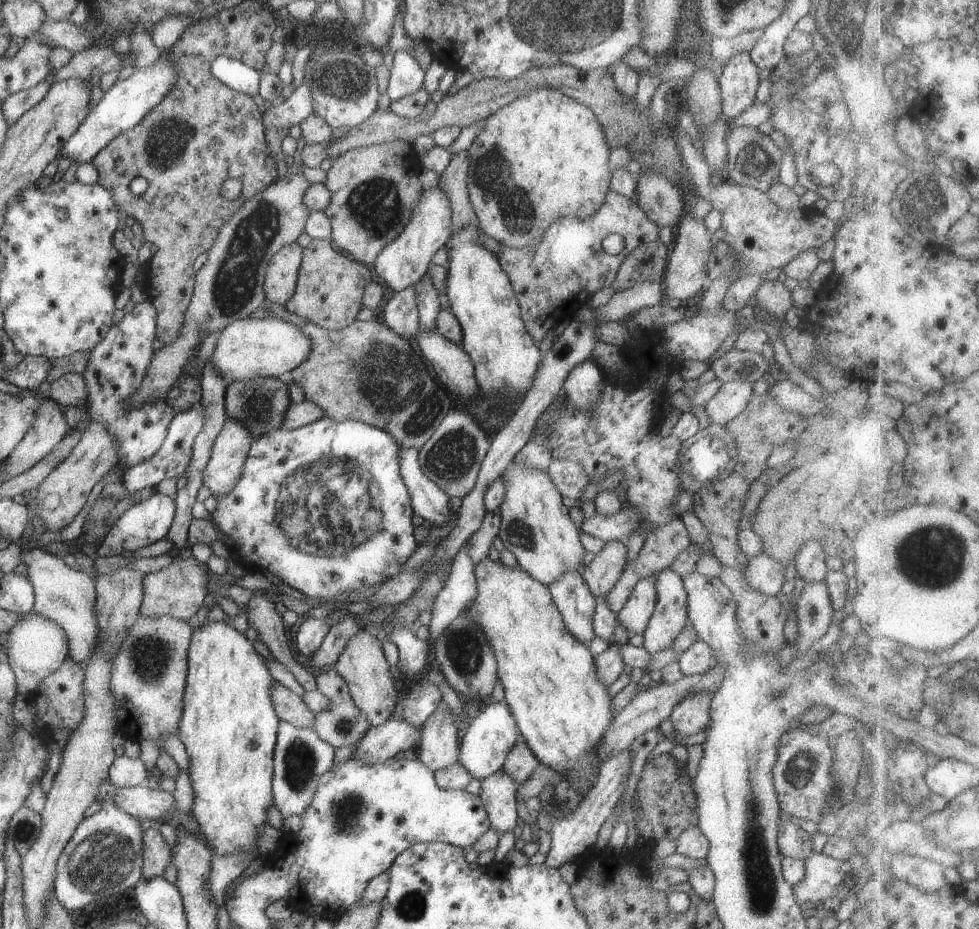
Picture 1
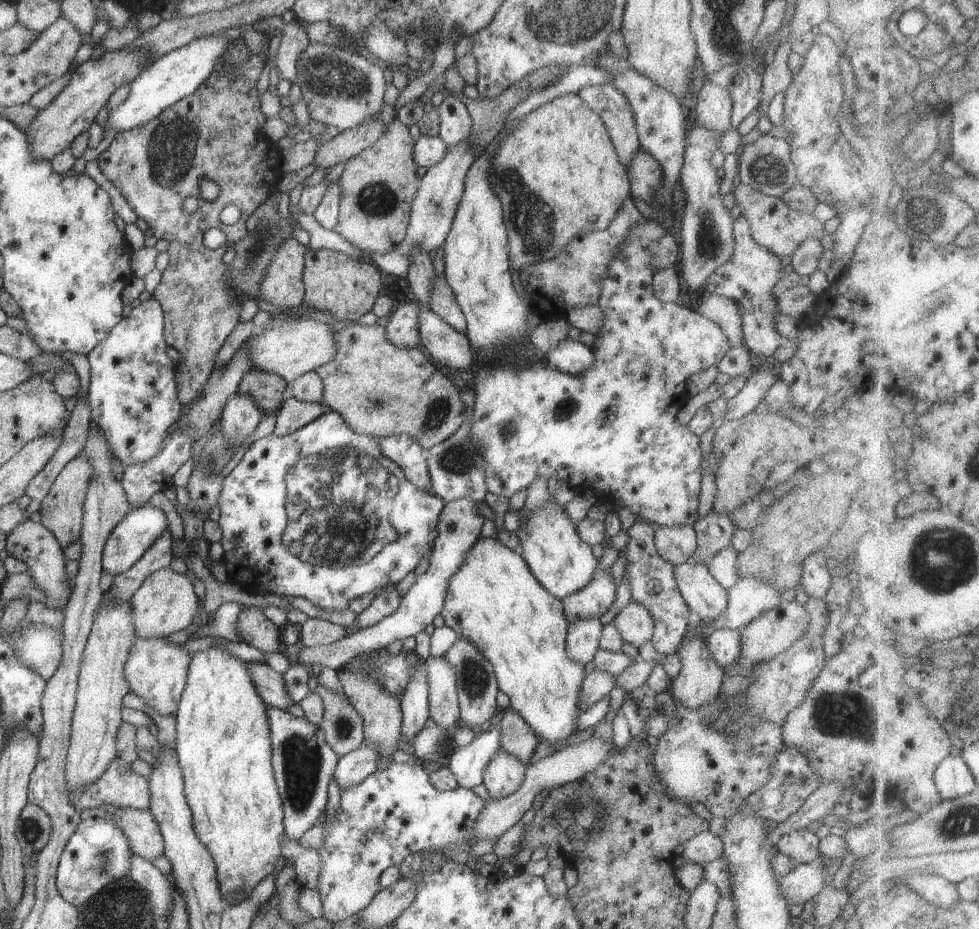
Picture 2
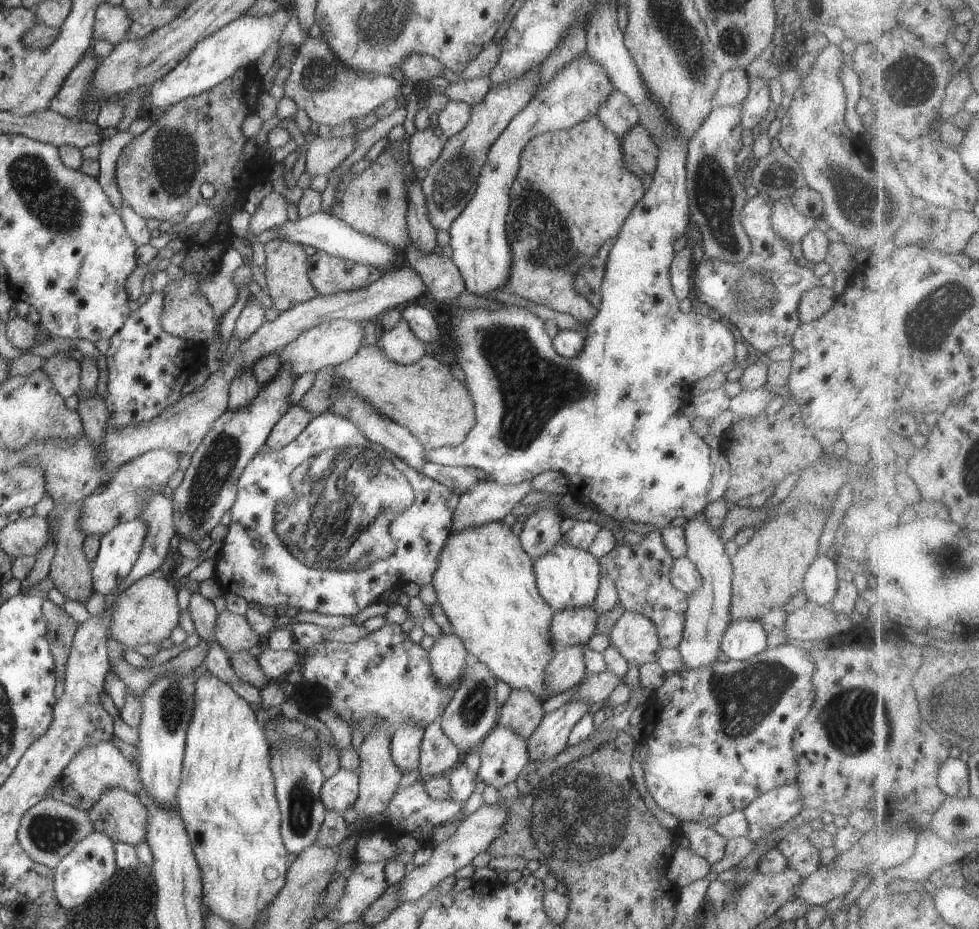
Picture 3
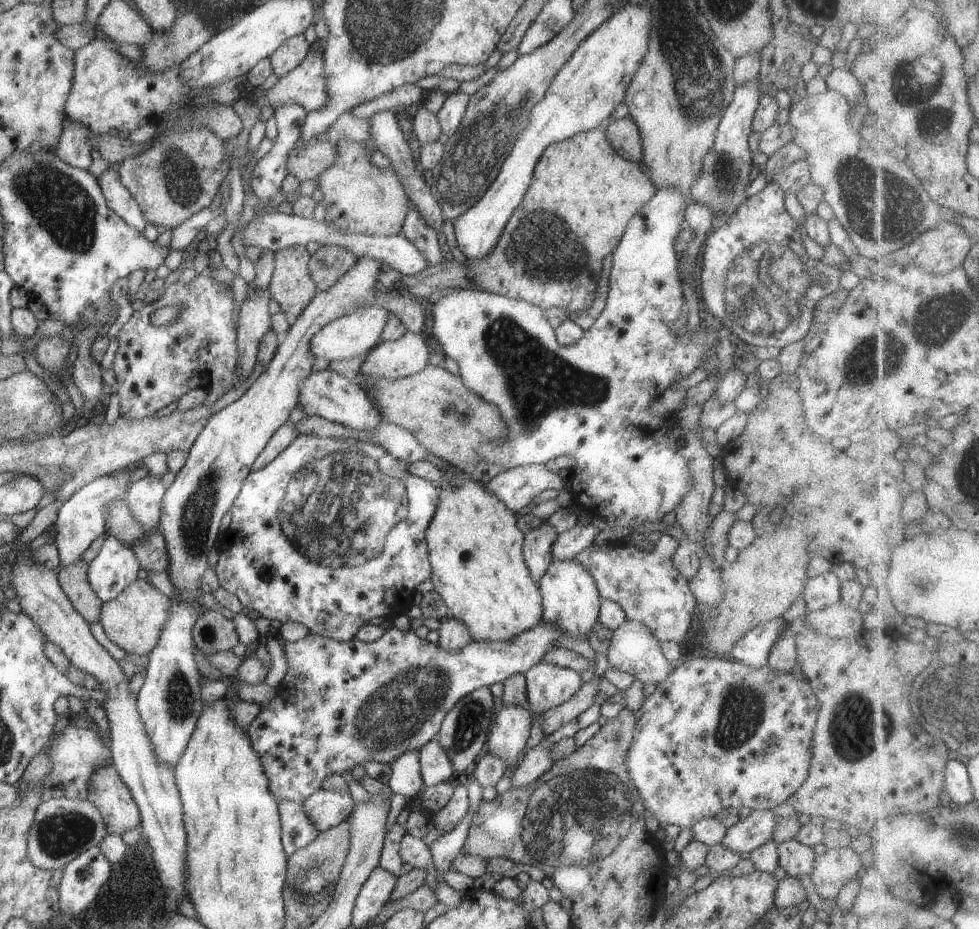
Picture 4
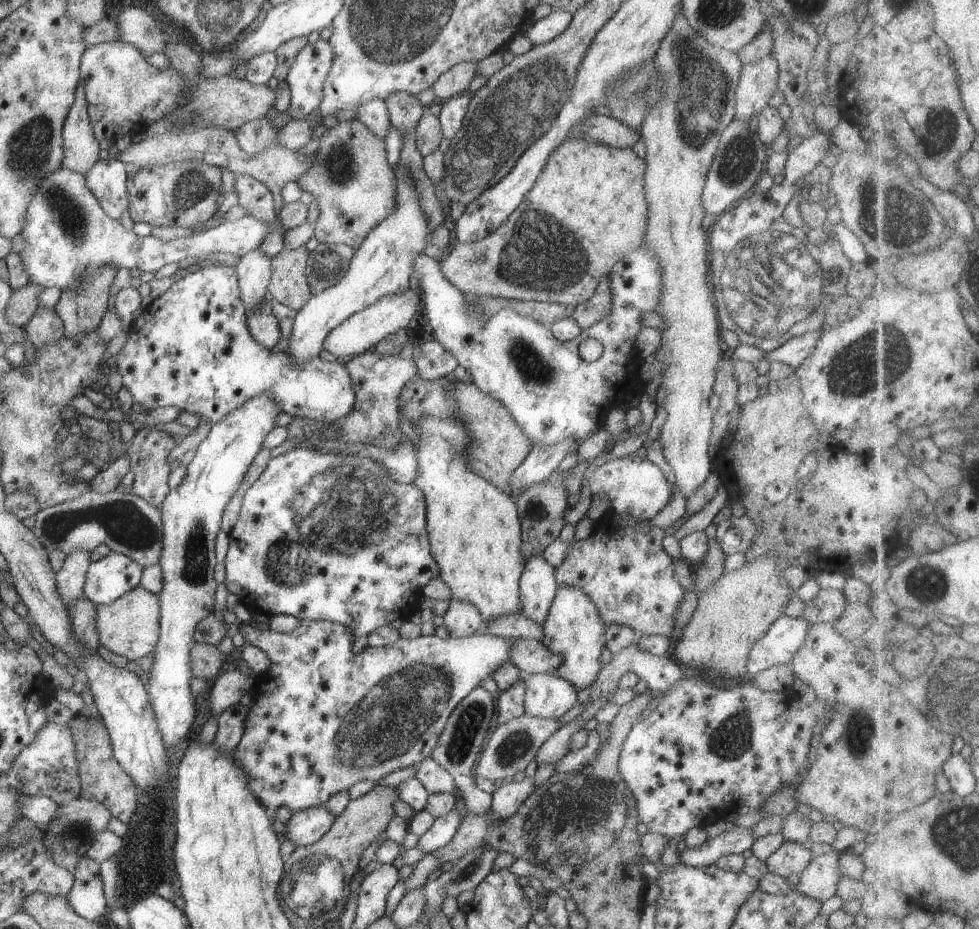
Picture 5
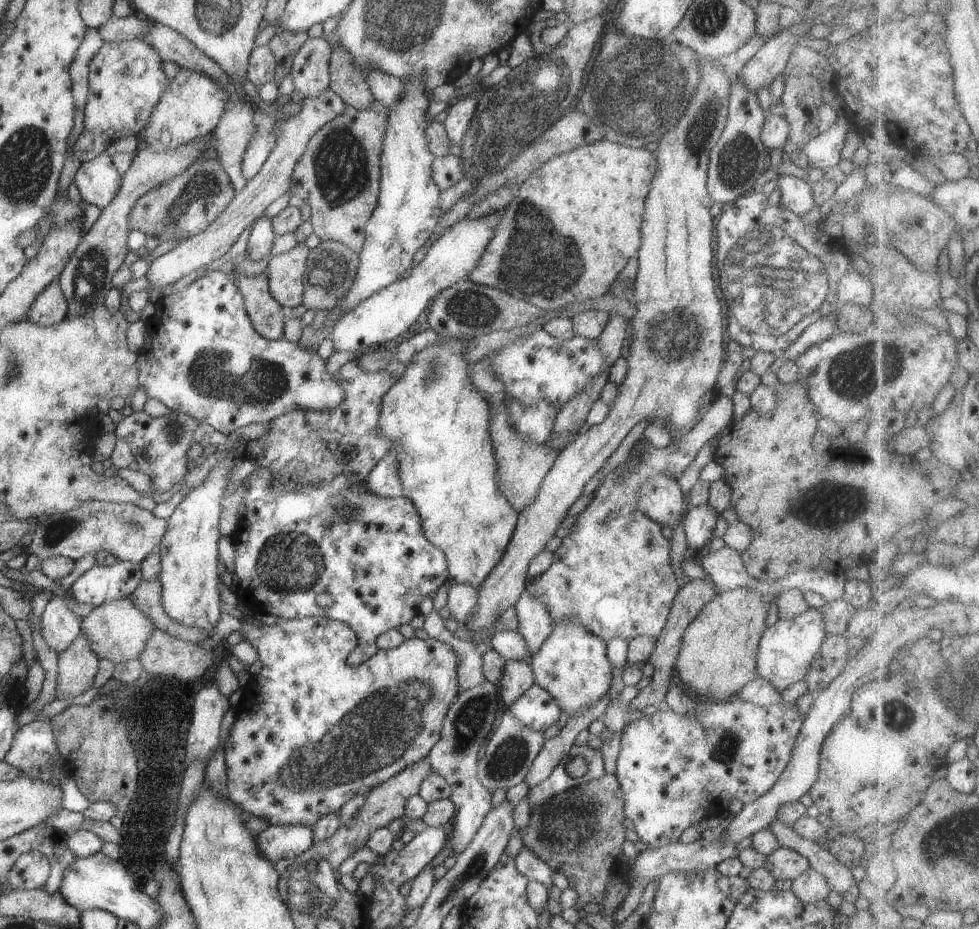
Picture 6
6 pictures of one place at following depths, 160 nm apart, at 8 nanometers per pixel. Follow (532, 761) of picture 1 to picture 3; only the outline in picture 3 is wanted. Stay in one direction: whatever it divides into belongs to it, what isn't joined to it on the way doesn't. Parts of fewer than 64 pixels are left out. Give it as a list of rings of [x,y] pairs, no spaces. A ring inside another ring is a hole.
[[[512,689],[508,699],[500,704],[500,719],[496,725],[511,728],[525,740],[543,719],[543,700],[526,689]]]

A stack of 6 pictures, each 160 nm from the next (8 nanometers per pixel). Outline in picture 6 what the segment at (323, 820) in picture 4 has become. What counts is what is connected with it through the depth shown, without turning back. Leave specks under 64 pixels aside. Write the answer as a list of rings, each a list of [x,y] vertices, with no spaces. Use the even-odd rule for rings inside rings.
[[[270,825],[256,835],[257,850],[273,865],[284,858],[294,860],[313,845],[313,829],[302,825]]]

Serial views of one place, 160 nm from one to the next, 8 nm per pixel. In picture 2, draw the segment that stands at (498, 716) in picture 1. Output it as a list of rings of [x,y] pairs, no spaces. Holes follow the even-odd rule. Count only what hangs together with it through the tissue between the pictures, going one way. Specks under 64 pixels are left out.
[[[486,726],[476,731],[474,740],[468,746],[454,746],[452,756],[445,764],[458,778],[458,785],[466,790],[483,784],[484,770],[488,762],[500,752],[502,730],[498,726]]]

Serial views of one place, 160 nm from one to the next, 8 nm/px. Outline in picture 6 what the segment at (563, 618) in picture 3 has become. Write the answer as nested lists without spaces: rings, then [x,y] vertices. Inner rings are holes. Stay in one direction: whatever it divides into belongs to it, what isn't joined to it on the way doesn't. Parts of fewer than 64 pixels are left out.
[[[304,617],[301,619],[282,619],[281,621],[278,621],[276,624],[273,625],[243,625],[243,630],[241,631],[243,633],[243,638],[249,643],[252,643],[252,646],[258,651],[259,661],[262,662],[262,669],[260,674],[256,675],[255,677],[252,677],[252,682],[247,684],[245,688],[246,695],[241,700],[240,706],[236,706],[234,708],[235,721],[233,722],[228,738],[223,744],[227,774],[226,798],[234,802],[234,804],[237,805],[242,810],[242,812],[264,819],[269,825],[302,825],[313,829],[316,826],[316,823],[318,823],[322,817],[325,817],[330,813],[338,815],[340,809],[353,796],[362,795],[366,797],[367,794],[375,786],[378,786],[379,784],[382,784],[385,780],[392,778],[392,776],[394,776],[397,772],[404,770],[404,768],[406,768],[408,765],[414,764],[415,762],[426,758],[427,754],[430,752],[430,749],[434,746],[434,744],[436,744],[436,742],[438,742],[447,710],[450,708],[452,701],[457,697],[457,694],[460,692],[457,679],[457,666],[458,658],[463,657],[463,655],[458,656],[458,654],[451,646],[448,646],[443,642],[437,641],[436,639],[430,638],[427,640],[417,638],[406,639],[400,646],[398,646],[398,648],[393,648],[390,650],[378,649],[378,652],[376,652],[375,655],[372,655],[366,662],[363,662],[362,664],[360,664],[360,666],[353,667],[346,662],[346,659],[347,656],[351,653],[351,651],[354,650],[354,648],[356,648],[357,646],[357,636],[354,630],[352,630],[352,628],[350,628],[350,626],[348,626],[347,624],[344,624],[344,622],[332,619],[323,619],[322,617]]]

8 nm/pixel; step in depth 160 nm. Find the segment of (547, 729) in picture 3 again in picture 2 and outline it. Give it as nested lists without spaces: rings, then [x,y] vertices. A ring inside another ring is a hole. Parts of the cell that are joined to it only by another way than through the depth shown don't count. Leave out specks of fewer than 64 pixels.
[[[594,668],[582,682],[582,692],[580,692],[580,710],[586,712],[592,708],[596,702],[606,698],[610,692],[616,688],[616,675],[604,670]]]

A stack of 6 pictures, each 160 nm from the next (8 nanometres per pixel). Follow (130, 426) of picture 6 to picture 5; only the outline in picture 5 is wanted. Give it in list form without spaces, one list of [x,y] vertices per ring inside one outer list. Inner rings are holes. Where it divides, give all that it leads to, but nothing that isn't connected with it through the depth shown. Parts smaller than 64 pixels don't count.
[[[145,427],[135,432],[132,440],[125,444],[130,468],[135,476],[131,487],[134,489],[134,494],[153,505],[164,502],[171,491],[168,487],[168,476],[175,466],[168,462],[168,455],[182,441],[183,437],[174,437],[160,427]]]

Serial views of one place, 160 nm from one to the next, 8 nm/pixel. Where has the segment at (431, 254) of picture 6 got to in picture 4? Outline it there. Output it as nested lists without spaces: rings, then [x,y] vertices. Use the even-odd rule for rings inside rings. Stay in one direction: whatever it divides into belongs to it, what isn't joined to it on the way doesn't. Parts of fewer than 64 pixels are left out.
[[[378,305],[360,307],[352,314],[341,316],[319,330],[310,341],[310,350],[315,358],[326,358],[330,362],[364,356],[378,344],[378,338],[381,337],[390,315],[388,309]]]

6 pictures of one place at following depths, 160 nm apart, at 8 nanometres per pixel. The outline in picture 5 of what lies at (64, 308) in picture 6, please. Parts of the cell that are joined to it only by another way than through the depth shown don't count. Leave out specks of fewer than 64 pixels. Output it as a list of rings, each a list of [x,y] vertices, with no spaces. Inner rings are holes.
[[[38,307],[23,329],[35,348],[57,341],[65,334],[63,320],[59,314],[46,307]]]

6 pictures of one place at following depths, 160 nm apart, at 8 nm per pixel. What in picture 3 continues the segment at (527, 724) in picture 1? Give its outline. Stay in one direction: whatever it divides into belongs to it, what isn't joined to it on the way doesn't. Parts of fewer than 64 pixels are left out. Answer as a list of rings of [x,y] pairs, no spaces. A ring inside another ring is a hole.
[[[490,521],[486,524],[478,525],[476,528],[465,528],[459,531],[452,531],[445,540],[444,548],[441,548],[436,570],[433,572],[432,586],[434,586],[437,594],[436,607],[441,615],[440,620],[445,624],[446,628],[456,633],[465,644],[470,656],[478,659],[482,664],[485,664],[492,674],[510,686],[511,689],[526,689],[539,696],[543,703],[551,697],[544,684],[544,669],[547,662],[553,657],[556,652],[553,646],[547,640],[548,633],[551,627],[552,617],[555,615],[555,610],[545,601],[538,592],[536,577],[533,569],[533,560],[526,554],[522,548],[519,536],[502,521]]]

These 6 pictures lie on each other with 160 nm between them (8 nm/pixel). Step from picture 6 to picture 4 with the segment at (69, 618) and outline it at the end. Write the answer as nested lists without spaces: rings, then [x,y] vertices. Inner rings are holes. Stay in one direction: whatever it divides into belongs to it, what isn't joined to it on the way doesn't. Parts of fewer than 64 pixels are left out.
[[[134,462],[126,469],[118,469],[109,475],[93,480],[85,484],[79,491],[76,491],[70,499],[63,502],[57,513],[57,535],[55,536],[56,548],[59,552],[59,568],[63,569],[73,565],[82,559],[82,554],[88,550],[93,540],[98,536],[105,537],[107,504],[111,500],[124,499],[126,488],[128,488],[128,479],[130,474],[142,466],[142,462]],[[127,470],[130,470],[127,473]]]

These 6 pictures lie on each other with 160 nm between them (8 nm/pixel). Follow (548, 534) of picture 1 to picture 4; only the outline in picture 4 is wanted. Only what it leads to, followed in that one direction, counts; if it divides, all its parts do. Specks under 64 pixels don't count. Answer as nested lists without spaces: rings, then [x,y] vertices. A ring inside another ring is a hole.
[[[554,561],[549,564],[538,584],[542,593],[542,622],[557,626],[564,635],[585,638],[599,622],[601,596],[592,575],[580,564],[569,561]]]

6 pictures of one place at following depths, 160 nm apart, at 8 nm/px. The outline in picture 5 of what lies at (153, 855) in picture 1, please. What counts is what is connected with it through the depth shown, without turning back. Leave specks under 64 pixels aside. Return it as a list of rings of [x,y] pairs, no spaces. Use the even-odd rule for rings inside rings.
[[[74,714],[66,723],[75,742],[77,775],[81,780],[79,796],[101,802],[114,818],[124,823],[134,816],[138,804],[137,786],[132,777],[120,766],[113,753],[110,737],[102,719]]]

